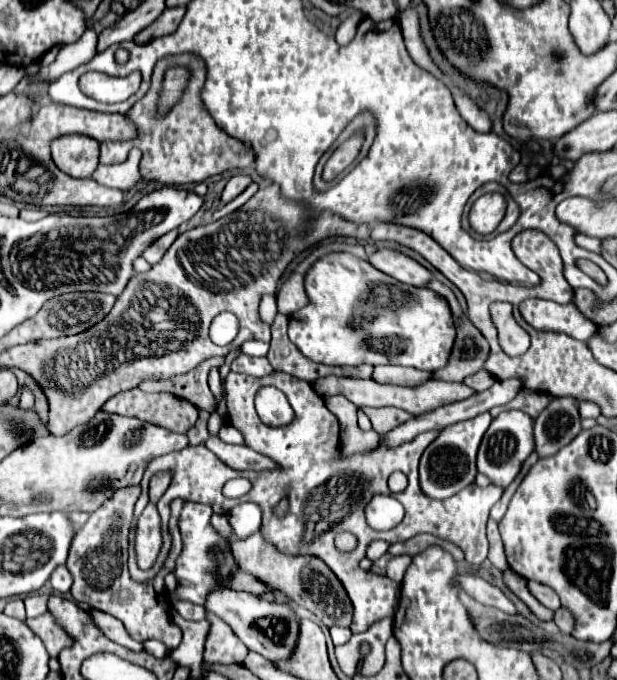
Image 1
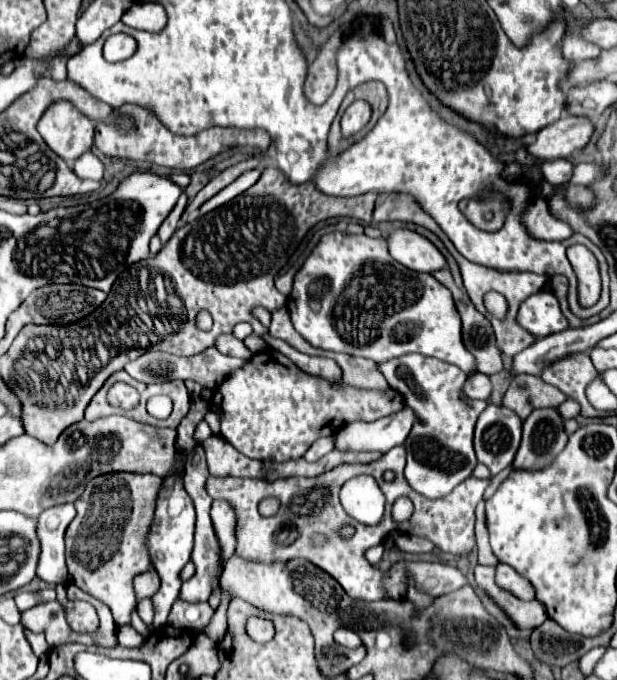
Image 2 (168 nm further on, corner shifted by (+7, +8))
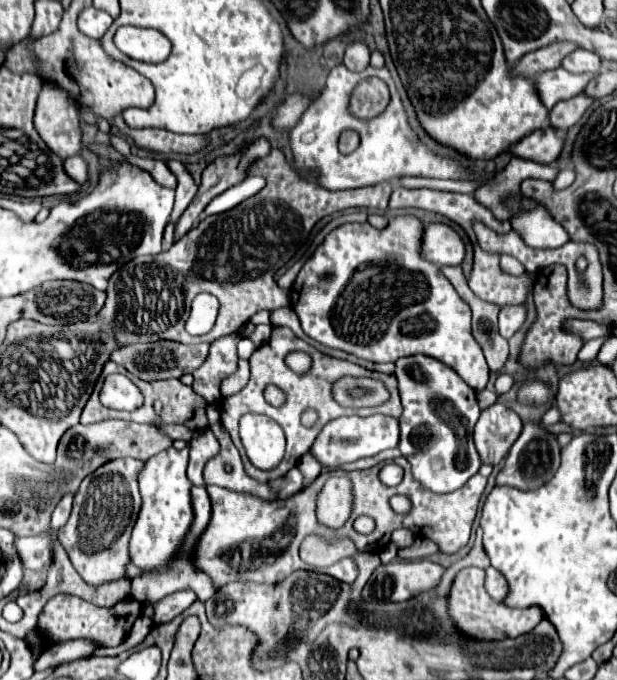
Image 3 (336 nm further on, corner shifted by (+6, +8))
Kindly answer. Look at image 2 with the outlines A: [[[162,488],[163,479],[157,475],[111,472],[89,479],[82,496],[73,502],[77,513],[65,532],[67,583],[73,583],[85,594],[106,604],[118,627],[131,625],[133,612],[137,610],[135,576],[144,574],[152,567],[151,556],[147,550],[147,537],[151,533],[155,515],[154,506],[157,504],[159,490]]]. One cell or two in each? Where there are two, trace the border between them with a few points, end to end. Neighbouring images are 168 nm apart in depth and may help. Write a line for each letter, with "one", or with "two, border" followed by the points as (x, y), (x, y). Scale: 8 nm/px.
A: one

